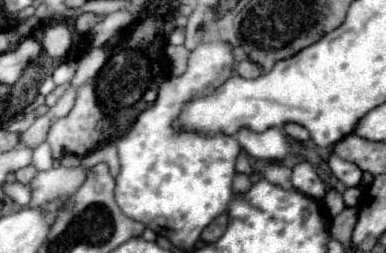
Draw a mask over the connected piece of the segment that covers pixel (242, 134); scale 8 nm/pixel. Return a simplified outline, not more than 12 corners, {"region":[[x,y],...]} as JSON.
{"region":[[280,129],[236,131],[240,147],[256,159],[280,161],[290,153]]}

